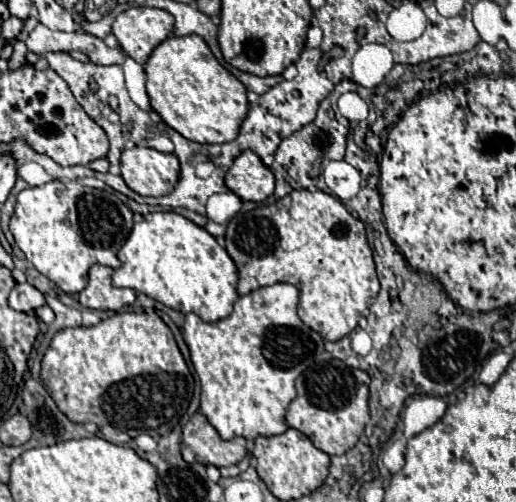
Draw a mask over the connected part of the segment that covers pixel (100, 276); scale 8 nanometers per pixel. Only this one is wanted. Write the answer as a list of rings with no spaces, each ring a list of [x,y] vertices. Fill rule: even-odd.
[[[93,265],[89,271],[89,285],[79,293],[79,303],[89,309],[111,309],[121,311],[133,305],[137,291],[119,289],[111,285],[113,269],[105,265]]]

